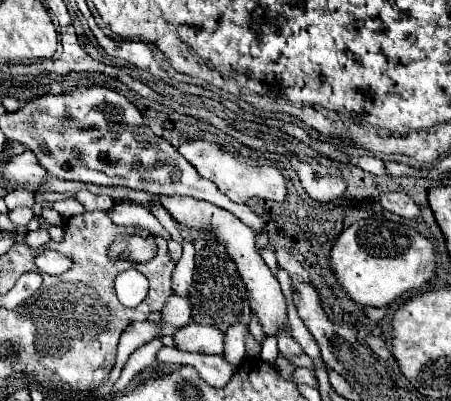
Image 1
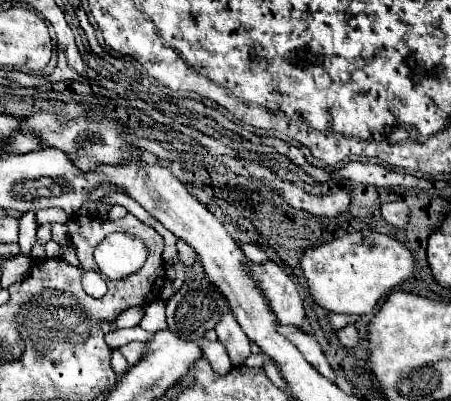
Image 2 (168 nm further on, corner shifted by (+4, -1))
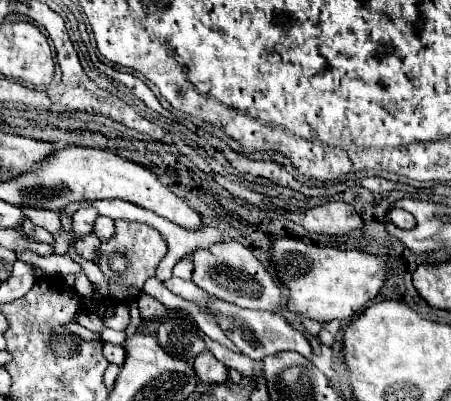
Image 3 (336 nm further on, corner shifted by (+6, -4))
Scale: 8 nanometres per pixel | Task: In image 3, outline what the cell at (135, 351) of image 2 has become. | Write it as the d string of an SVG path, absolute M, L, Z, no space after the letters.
M104 343L104 357L110 363L116 363L120 367L124 363L124 347L122 345L112 345L112 343Z

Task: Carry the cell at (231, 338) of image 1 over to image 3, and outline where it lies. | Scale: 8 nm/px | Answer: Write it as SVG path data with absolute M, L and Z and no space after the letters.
M204 351L200 353L196 359L194 359L194 365L192 369L196 371L196 377L202 381L202 383L208 383L208 385L220 385L220 383L226 383L228 381L228 369L214 359L212 353Z

